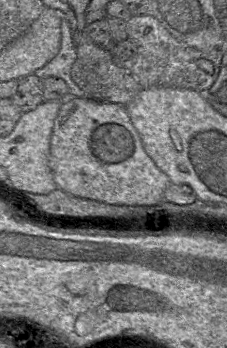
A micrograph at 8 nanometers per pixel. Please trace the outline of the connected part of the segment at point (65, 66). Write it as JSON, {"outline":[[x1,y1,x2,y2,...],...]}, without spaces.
{"outline":[[62,17,60,29,61,40,58,54,33,74,41,80,48,77,62,79,69,88,69,97,81,98,85,94,71,78,71,68,76,60,76,48,67,18]]}

